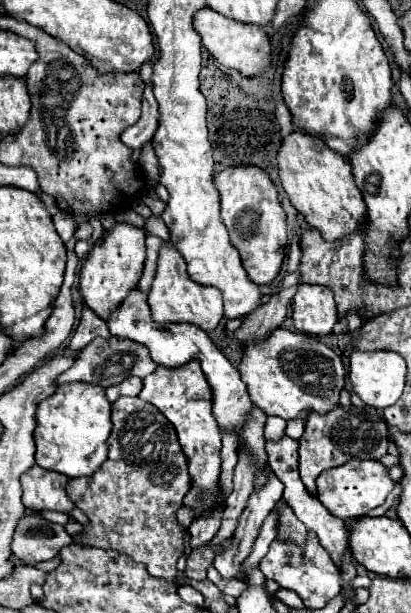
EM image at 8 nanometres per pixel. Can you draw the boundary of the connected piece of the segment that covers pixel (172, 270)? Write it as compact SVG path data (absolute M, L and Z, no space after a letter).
M166 243L158 255L158 269L152 281L152 291L148 295L148 305L152 309L152 321L168 325L168 323L192 323L202 331L216 329L224 319L224 303L222 293L216 287L202 287L192 283L186 273L186 263L180 259L180 253Z

